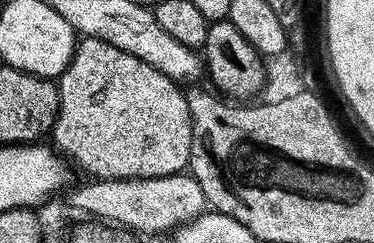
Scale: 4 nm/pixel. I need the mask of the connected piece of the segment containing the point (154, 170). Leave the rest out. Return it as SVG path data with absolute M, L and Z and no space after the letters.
M84 37L77 42L76 50L72 53L72 60L68 62L68 67L59 75L58 86L60 88L60 108L56 113L56 123L52 126L50 139L53 139L51 142L54 144L55 150L65 160L71 161L73 164L76 162L88 174L85 176L91 177L93 180L149 179L163 175L179 175L187 168L190 157L190 141L192 140L192 122L190 121L187 94L183 90L179 91L181 88L178 86L177 80L166 77L158 69L146 65L146 61L142 61L106 41Z

